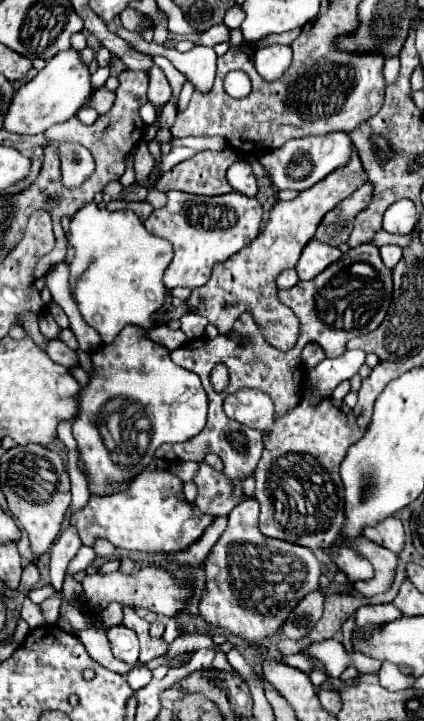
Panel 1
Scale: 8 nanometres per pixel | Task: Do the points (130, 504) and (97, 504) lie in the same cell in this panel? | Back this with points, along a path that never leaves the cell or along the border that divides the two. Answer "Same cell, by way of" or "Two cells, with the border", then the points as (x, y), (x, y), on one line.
Same cell, by way of (115, 515)

